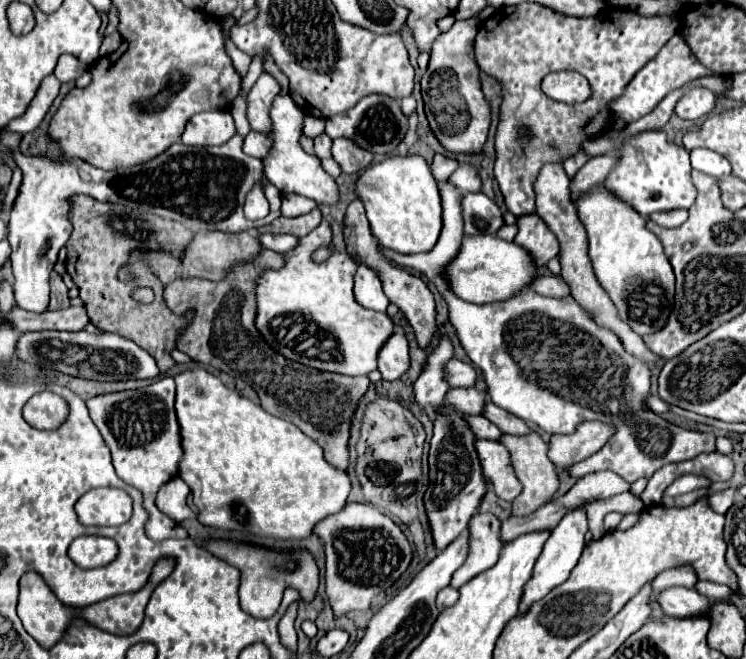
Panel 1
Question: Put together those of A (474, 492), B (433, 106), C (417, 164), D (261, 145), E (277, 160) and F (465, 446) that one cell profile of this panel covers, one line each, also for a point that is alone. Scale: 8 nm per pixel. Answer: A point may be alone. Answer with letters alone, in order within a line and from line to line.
A F
B
C
D
E

